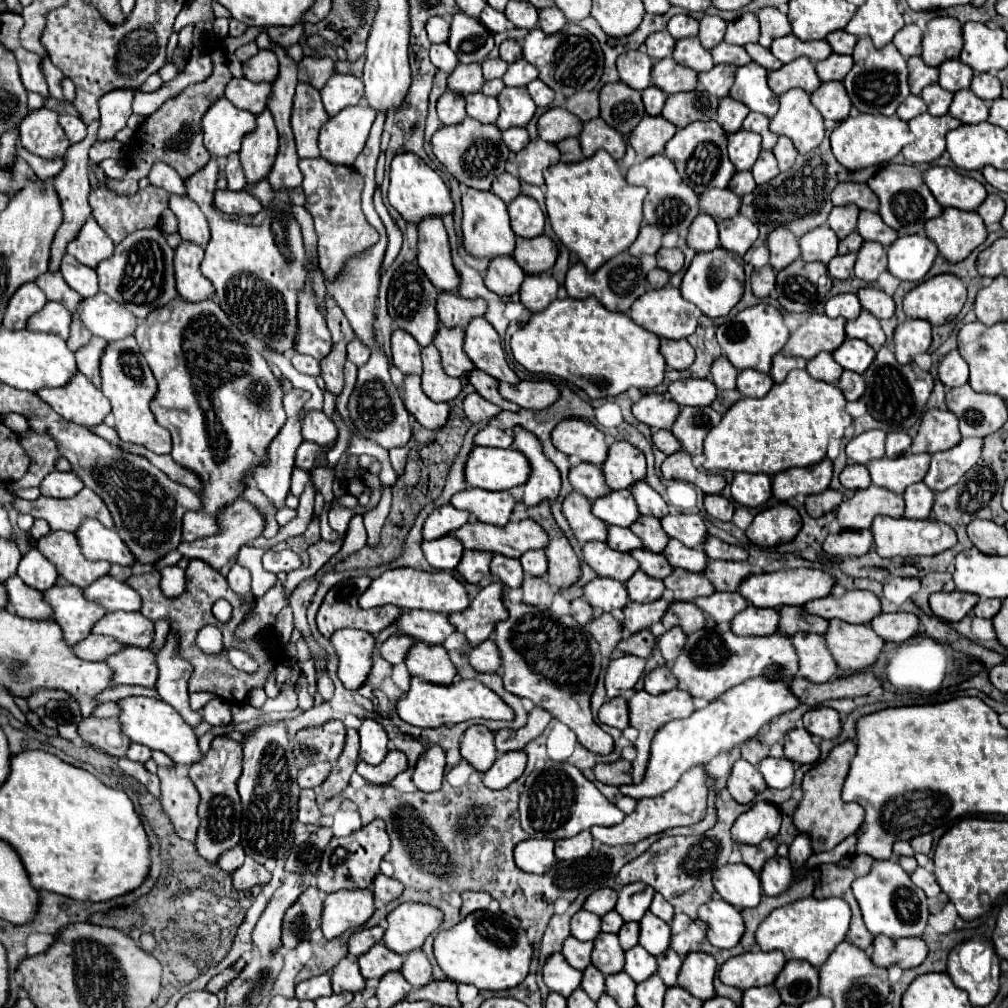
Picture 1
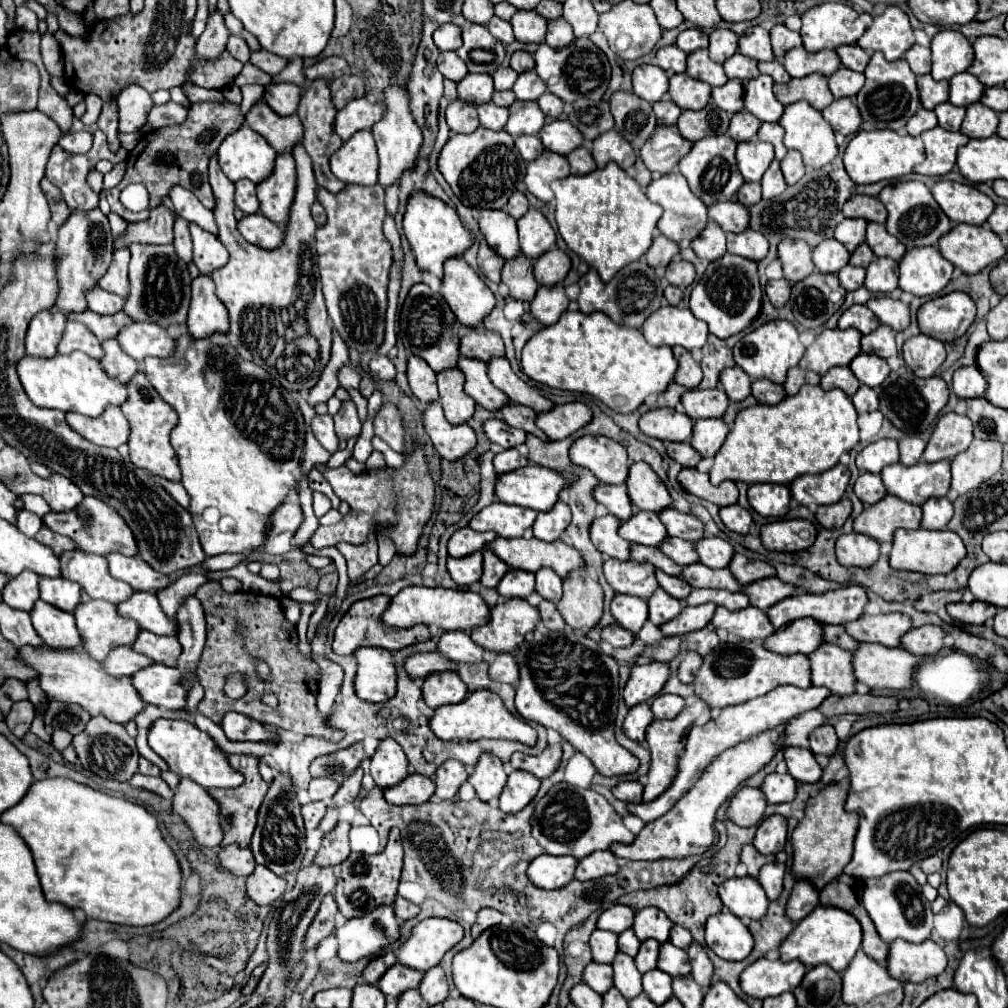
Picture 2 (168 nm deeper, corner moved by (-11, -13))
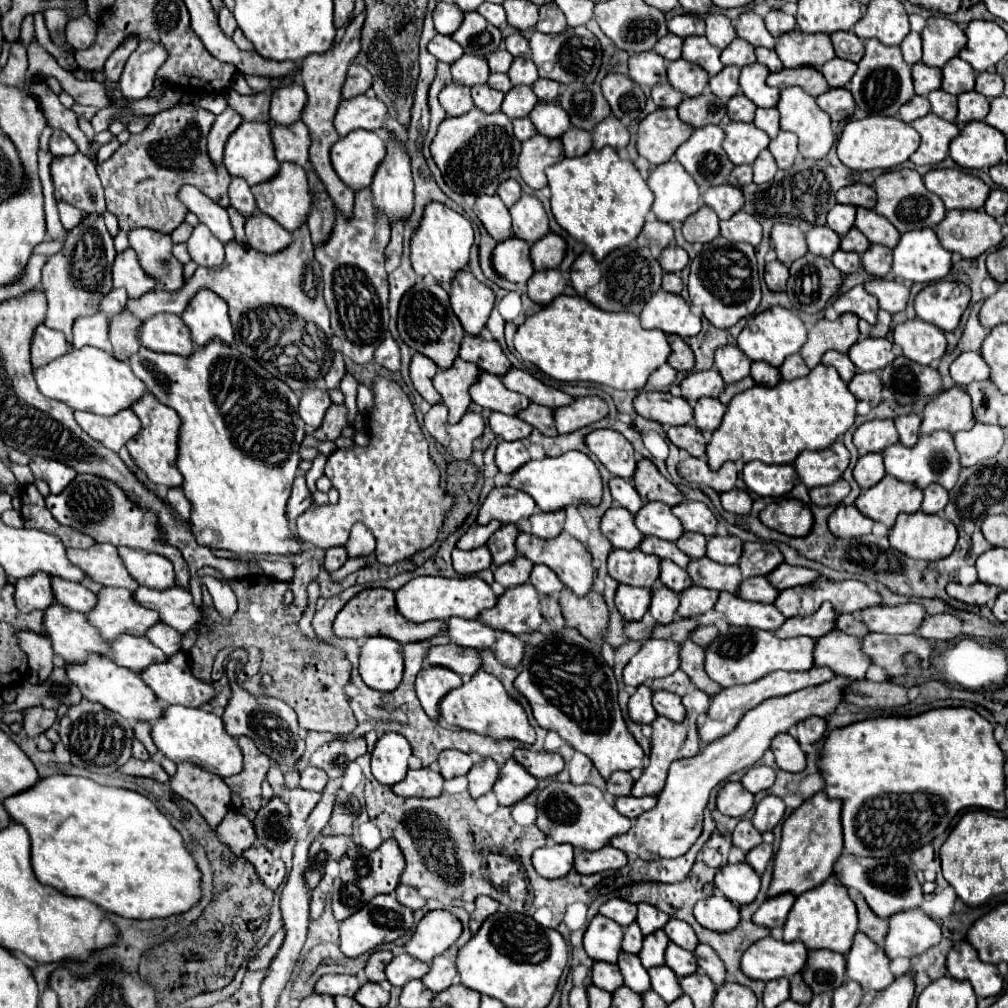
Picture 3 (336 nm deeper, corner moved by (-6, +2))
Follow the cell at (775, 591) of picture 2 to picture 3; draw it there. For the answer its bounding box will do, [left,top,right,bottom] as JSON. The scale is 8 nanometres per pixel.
[767,564,821,590]

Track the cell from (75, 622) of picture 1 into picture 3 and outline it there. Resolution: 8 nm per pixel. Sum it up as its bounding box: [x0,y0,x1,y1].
[87,588,161,640]

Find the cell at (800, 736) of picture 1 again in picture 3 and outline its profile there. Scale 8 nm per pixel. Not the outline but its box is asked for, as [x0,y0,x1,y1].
[771,734,805,772]

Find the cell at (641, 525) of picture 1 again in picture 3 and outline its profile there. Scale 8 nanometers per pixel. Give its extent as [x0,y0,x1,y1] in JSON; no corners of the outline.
[677,532,707,558]

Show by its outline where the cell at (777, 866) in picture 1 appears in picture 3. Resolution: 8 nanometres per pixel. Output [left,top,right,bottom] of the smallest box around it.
[747,842,773,874]

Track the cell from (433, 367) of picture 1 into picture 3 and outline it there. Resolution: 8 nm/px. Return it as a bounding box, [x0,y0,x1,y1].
[433,358,479,424]

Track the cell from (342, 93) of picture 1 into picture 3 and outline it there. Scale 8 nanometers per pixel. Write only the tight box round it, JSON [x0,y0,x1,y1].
[335,96,387,136]

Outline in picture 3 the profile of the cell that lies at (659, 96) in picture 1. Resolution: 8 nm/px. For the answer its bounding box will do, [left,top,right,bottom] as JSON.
[651,82,683,108]

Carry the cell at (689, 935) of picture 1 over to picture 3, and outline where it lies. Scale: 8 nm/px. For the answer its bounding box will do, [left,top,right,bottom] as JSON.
[693,944,727,986]

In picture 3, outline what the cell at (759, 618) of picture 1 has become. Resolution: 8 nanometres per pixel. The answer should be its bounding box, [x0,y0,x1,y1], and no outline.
[775,604,837,638]

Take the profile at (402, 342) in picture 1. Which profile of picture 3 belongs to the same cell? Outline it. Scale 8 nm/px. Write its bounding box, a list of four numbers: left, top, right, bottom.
[411,354,441,404]

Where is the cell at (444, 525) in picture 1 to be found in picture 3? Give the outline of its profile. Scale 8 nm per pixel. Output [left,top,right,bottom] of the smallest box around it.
[457,520,501,550]

